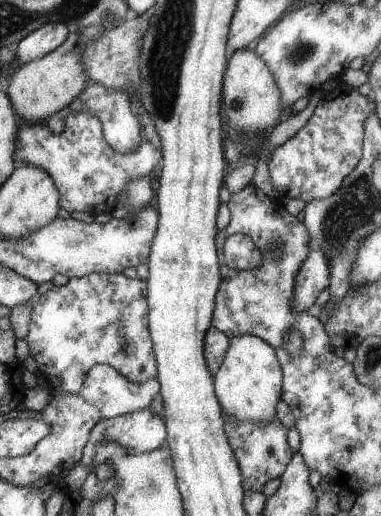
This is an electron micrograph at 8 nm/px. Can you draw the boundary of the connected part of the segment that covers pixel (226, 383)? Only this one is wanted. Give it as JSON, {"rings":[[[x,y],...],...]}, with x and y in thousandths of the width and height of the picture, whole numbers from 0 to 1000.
{"rings":[[[633,647],[604,657],[598,684],[577,707],[577,719],[562,731],[564,760],[575,769],[591,814],[675,818],[685,824],[722,814],[743,742],[732,702],[724,678],[685,655]]]}

